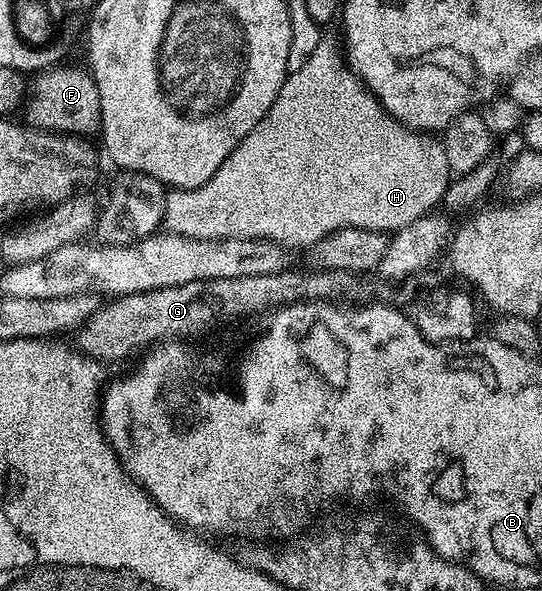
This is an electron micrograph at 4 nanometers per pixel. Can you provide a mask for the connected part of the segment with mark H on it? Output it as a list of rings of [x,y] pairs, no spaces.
[[[325,36],[314,47],[314,55],[302,67],[291,70],[282,87],[278,91],[278,99],[266,111],[266,115],[230,151],[230,155],[214,171],[214,175],[205,185],[197,189],[172,189],[164,198],[164,220],[163,228],[169,233],[176,233],[180,237],[189,237],[190,239],[202,239],[203,241],[225,241],[226,239],[266,239],[279,245],[287,247],[289,250],[303,250],[312,245],[318,239],[330,235],[339,229],[346,227],[358,227],[359,229],[369,229],[379,233],[391,234],[397,229],[405,229],[407,225],[412,225],[420,217],[427,217],[433,212],[435,205],[439,206],[444,199],[444,192],[450,180],[450,170],[446,159],[442,155],[442,145],[439,140],[431,141],[431,136],[425,135],[420,131],[413,131],[407,125],[396,121],[385,111],[382,103],[375,95],[365,89],[360,78],[348,68],[347,64],[341,63],[342,49],[332,37]]]

